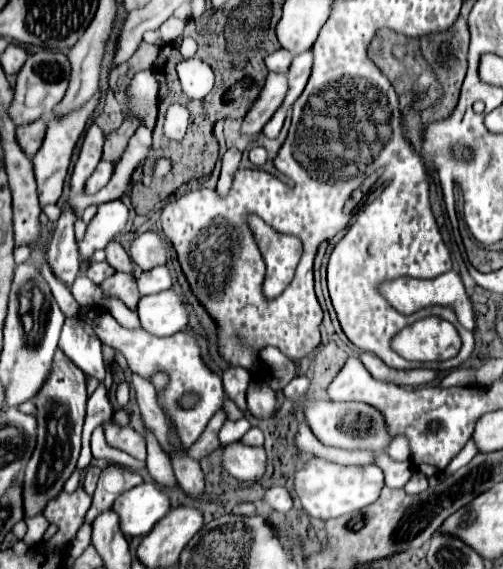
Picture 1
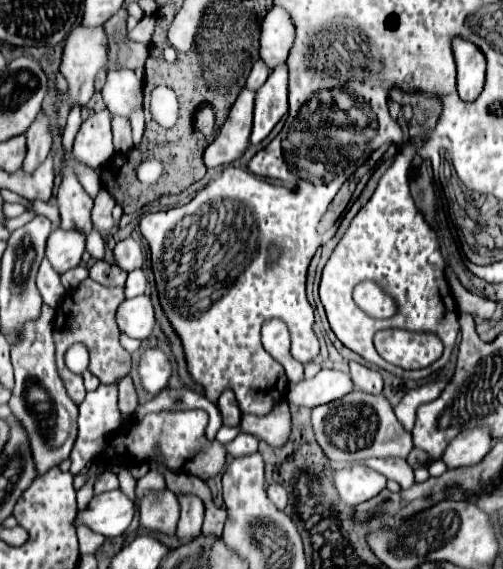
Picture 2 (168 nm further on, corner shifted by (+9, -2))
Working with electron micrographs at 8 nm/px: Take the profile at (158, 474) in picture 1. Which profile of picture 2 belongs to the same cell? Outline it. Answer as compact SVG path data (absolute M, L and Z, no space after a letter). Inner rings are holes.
M165 489L161 493L149 491L139 505L141 509L141 527L147 531L159 531L165 535L173 535L179 521L179 501L177 497Z

